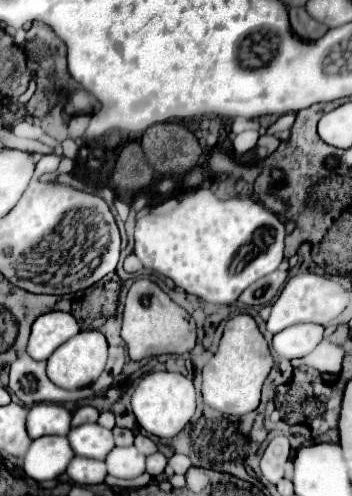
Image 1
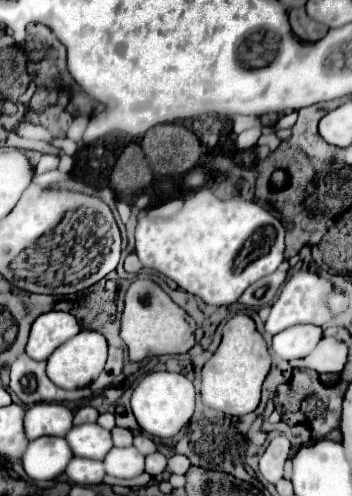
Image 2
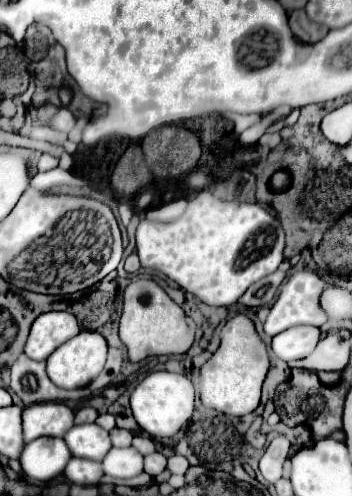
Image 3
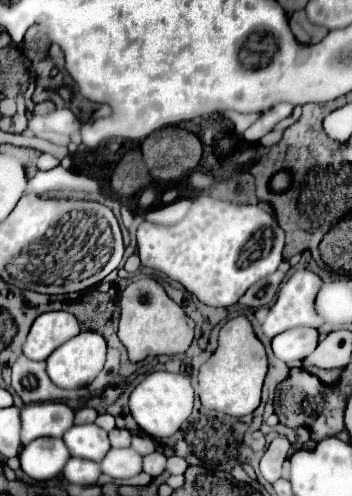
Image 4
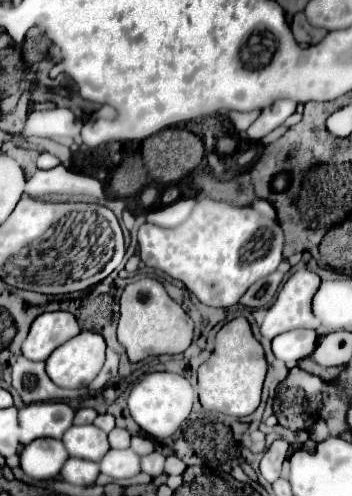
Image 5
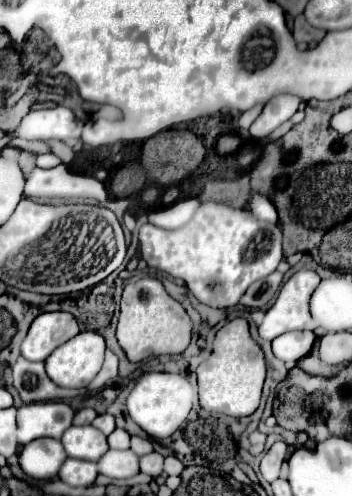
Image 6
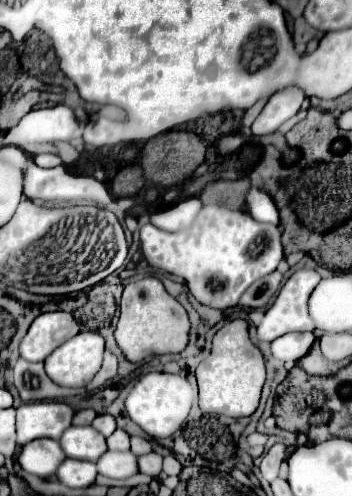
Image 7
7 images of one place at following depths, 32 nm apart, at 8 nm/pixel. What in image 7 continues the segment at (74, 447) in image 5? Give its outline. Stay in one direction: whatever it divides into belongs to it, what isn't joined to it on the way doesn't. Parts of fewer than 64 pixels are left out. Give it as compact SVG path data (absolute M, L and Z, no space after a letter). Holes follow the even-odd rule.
M70 426L60 438L60 446L68 458L92 462L96 462L108 450L106 438L92 426Z

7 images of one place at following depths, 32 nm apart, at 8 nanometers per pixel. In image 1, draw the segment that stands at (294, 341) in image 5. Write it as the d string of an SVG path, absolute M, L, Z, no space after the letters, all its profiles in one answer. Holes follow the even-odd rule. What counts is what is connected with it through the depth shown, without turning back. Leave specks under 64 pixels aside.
M296 324L290 326L282 332L278 332L274 336L274 350L286 358L286 360L294 360L294 358L302 358L306 354L310 354L322 340L324 336L324 328L316 326L316 324Z

